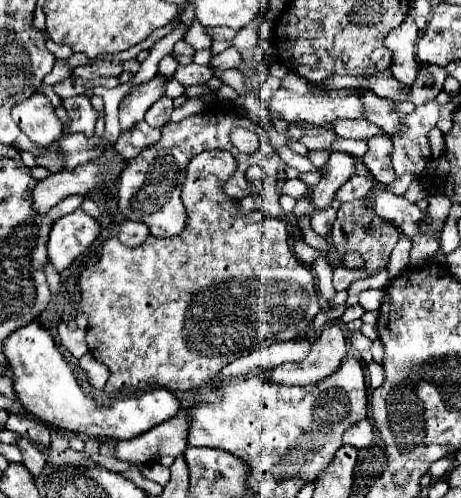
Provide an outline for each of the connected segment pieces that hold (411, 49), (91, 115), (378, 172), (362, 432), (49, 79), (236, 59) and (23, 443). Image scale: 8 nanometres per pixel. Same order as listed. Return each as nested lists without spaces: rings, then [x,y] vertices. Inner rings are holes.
[[[406,17],[400,27],[386,35],[386,47],[394,51],[392,75],[404,85],[404,89],[412,87],[420,73],[420,63],[416,61],[416,39],[418,27],[412,17]]]
[[[86,95],[64,99],[62,105],[70,117],[70,131],[68,133],[78,133],[78,131],[84,135],[94,133],[94,123],[96,123],[98,113],[94,111],[94,107],[90,105],[90,99]]]
[[[378,135],[368,141],[368,153],[362,157],[366,167],[374,175],[374,179],[382,185],[390,185],[396,179],[392,163],[390,163],[390,151],[392,151],[390,139],[384,135]]]
[[[364,419],[344,431],[344,443],[352,445],[356,449],[362,449],[372,443],[372,435],[374,435],[374,427],[368,419]]]
[[[58,59],[56,65],[54,65],[54,69],[50,71],[50,75],[46,75],[44,85],[46,85],[46,83],[54,85],[54,83],[60,83],[60,81],[68,79],[68,77],[70,77],[70,69],[72,69],[72,67],[68,65],[68,59]]]
[[[230,47],[230,49],[222,51],[220,55],[212,57],[212,61],[210,61],[210,65],[212,65],[212,67],[220,67],[220,69],[238,67],[240,63],[242,63],[242,57],[240,57],[240,53],[238,53],[238,49],[236,49],[236,47]]]
[[[18,439],[18,443],[16,443],[18,447],[20,447],[20,451],[22,451],[22,457],[24,457],[24,465],[26,465],[26,469],[34,475],[34,477],[40,477],[42,475],[42,471],[46,469],[46,465],[48,465],[48,461],[46,461],[46,453],[40,449],[40,447],[36,447],[34,443],[30,443],[30,439]]]

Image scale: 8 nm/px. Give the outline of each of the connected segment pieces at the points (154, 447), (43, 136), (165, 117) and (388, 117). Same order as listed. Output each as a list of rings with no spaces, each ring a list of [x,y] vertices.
[[[174,417],[166,423],[160,423],[158,427],[146,431],[140,437],[128,439],[128,441],[118,441],[114,449],[114,457],[120,461],[128,461],[132,465],[148,465],[158,461],[164,455],[170,455],[172,459],[180,457],[184,449],[188,447],[186,443],[186,423],[182,419]]]
[[[34,93],[18,103],[12,109],[12,119],[36,145],[42,147],[52,145],[62,133],[62,123],[58,121],[48,97],[42,93]]]
[[[160,97],[148,111],[146,111],[146,123],[152,127],[162,127],[166,125],[166,121],[170,121],[170,113],[172,113],[174,105],[170,97]]]
[[[360,89],[358,97],[362,101],[362,107],[366,109],[364,119],[372,121],[374,125],[382,127],[386,131],[386,135],[392,135],[394,131],[398,131],[398,127],[402,125],[402,115],[392,113],[392,105],[382,101],[372,89]]]

